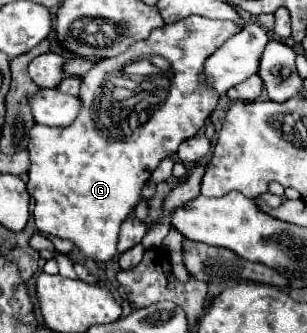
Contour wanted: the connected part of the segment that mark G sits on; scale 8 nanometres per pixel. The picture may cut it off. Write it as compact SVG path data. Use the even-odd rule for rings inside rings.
M189 16L157 28L147 40L133 44L129 52L101 60L83 78L79 92L83 110L71 126L51 128L35 124L27 146L31 156L27 190L35 198L33 216L37 228L45 234L71 240L83 258L95 262L113 260L117 256L121 222L137 206L141 188L149 182L159 160L171 156L183 140L195 136L215 110L219 96L199 84L205 58L241 28L243 24L233 24L231 20L209 20L203 16ZM143 56L163 56L171 64L165 78L153 78L153 94L143 94L137 88L131 98L111 102L113 86L107 78L121 74L129 62ZM101 112L107 112L111 120L109 128L99 124Z

